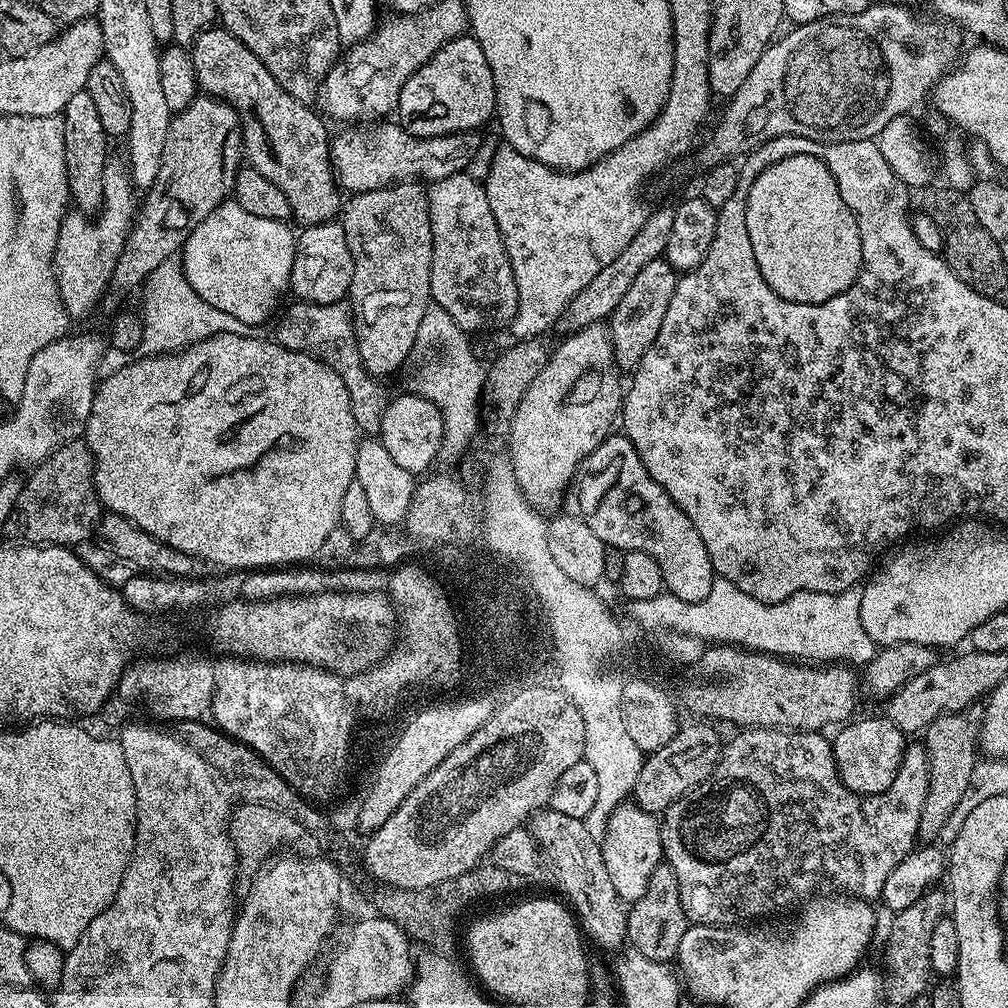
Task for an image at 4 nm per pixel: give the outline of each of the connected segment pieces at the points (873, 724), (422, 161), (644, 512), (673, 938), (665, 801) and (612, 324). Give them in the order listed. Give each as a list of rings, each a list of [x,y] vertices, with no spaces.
[[[887,716],[854,720],[843,725],[833,737],[834,758],[841,781],[848,791],[870,796],[890,789],[906,759],[906,734]]]
[[[380,122],[376,125],[377,128],[372,128],[368,132],[368,136],[363,136],[362,133],[356,132],[351,136],[350,133],[344,132],[340,137],[333,139],[331,141],[332,145],[332,167],[336,174],[336,179],[343,191],[348,194],[355,194],[357,192],[369,192],[370,190],[378,190],[379,188],[387,188],[390,184],[399,184],[401,182],[435,182],[441,180],[442,178],[450,178],[450,174],[458,174],[459,172],[467,172],[468,167],[470,166],[470,162],[474,158],[474,154],[478,154],[478,150],[480,149],[480,142],[482,139],[481,133],[476,133],[479,131],[476,130],[465,130],[462,132],[451,132],[450,134],[446,134],[445,136],[415,136],[414,134],[410,134],[405,130],[405,128],[401,128],[399,123],[392,122],[392,124],[384,124],[388,122]]]
[[[613,434],[607,440],[603,440],[594,451],[580,463],[579,475],[572,481],[566,493],[566,508],[569,513],[580,517],[594,534],[609,548],[621,548],[623,552],[641,552],[650,554],[654,562],[658,562],[662,570],[664,587],[671,595],[676,596],[682,602],[702,602],[706,594],[710,594],[714,573],[710,554],[706,554],[706,542],[698,530],[694,530],[694,522],[682,514],[682,510],[650,478],[638,450],[630,442],[630,438],[623,434]]]
[[[660,863],[654,874],[650,874],[646,894],[642,894],[642,898],[638,898],[630,905],[627,909],[627,918],[626,940],[635,952],[663,964],[675,961],[679,957],[682,934],[686,934],[690,921],[682,910],[682,894],[678,894],[678,874],[674,874],[668,863]]]
[[[696,723],[700,724],[688,724],[685,728],[683,725],[676,731],[674,738],[666,742],[666,746],[645,759],[642,774],[638,774],[638,782],[631,795],[631,799],[642,810],[662,814],[676,800],[681,800],[693,788],[697,788],[716,769],[722,751],[722,739],[712,729],[715,727],[711,723]]]
[[[661,258],[646,262],[638,273],[638,278],[626,290],[622,302],[613,310],[606,324],[612,333],[612,343],[616,350],[616,366],[621,370],[635,370],[640,364],[642,354],[650,350],[654,338],[658,338],[658,330],[662,327],[662,318],[666,318],[666,310],[670,307],[670,298],[674,298],[678,273],[670,267],[667,260]]]

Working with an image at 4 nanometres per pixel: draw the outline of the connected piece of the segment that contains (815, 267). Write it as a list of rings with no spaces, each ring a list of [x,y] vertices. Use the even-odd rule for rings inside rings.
[[[810,154],[787,156],[778,162],[774,162],[770,167],[764,168],[762,174],[758,174],[758,178],[750,186],[750,194],[746,202],[746,231],[750,234],[750,246],[754,250],[754,262],[758,262],[758,270],[762,270],[762,278],[766,278],[766,282],[770,286],[770,290],[774,290],[774,294],[778,294],[790,302],[798,302],[799,304],[821,304],[826,302],[847,290],[860,273],[862,238],[858,230],[856,215],[850,210],[850,206],[846,206],[846,202],[842,202],[838,182],[834,182],[834,174],[830,174],[826,162],[822,162]]]

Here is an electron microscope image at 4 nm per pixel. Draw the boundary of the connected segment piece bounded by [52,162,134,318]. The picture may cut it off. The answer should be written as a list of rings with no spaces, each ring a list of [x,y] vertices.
[[[110,162],[104,168],[104,201],[100,211],[91,216],[79,210],[65,211],[64,221],[58,230],[58,242],[56,253],[52,259],[56,270],[56,285],[60,291],[60,300],[64,303],[64,309],[69,317],[84,316],[96,308],[96,303],[104,296],[104,291],[109,291],[114,274],[114,266],[118,262],[118,254],[122,254],[122,246],[128,237],[128,231],[132,229],[134,219],[134,204],[132,208],[132,195],[134,189],[132,178],[123,163]]]

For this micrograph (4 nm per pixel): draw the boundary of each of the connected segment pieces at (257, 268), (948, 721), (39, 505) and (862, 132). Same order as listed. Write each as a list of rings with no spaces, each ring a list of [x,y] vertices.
[[[233,199],[225,200],[184,244],[182,267],[190,286],[214,310],[230,314],[238,324],[252,326],[255,320],[260,324],[271,321],[272,307],[281,307],[280,291],[287,293],[292,283],[298,236],[295,231],[288,232],[288,227],[270,218],[248,216],[246,210],[235,207]]]
[[[979,707],[963,708],[960,712],[951,712],[940,716],[931,726],[922,733],[924,748],[928,751],[926,763],[930,766],[930,790],[926,790],[926,802],[922,806],[920,815],[919,839],[932,842],[936,835],[947,829],[950,814],[958,806],[962,793],[970,782],[970,773],[978,759],[980,748],[980,726],[982,712]]]
[[[83,439],[64,443],[48,459],[35,465],[23,481],[21,496],[11,516],[10,531],[16,535],[15,539],[24,542],[32,537],[38,544],[61,546],[75,546],[93,539],[102,515],[102,505],[92,470],[92,455]]]
[[[872,2],[869,3],[866,10],[862,10],[862,14],[827,16],[818,22],[798,24],[791,29],[793,32],[786,33],[784,37],[781,35],[779,38],[773,39],[762,54],[762,58],[758,58],[758,62],[754,62],[754,70],[748,75],[746,82],[742,82],[740,89],[727,101],[728,109],[721,114],[720,121],[717,122],[716,129],[713,130],[712,137],[709,138],[708,145],[704,148],[705,154],[708,155],[707,163],[709,165],[723,164],[736,158],[732,156],[743,157],[758,146],[765,144],[767,140],[773,140],[779,136],[801,136],[807,140],[821,140],[824,144],[837,144],[851,140],[871,140],[879,137],[882,126],[886,126],[886,122],[890,122],[890,118],[909,115],[915,104],[922,102],[924,104],[929,99],[932,88],[948,72],[952,71],[957,61],[961,59],[961,29],[951,22],[941,22],[936,18],[931,19],[927,20],[926,17],[919,16],[918,13],[911,12],[910,9],[903,8],[900,4],[876,4],[876,2]]]

